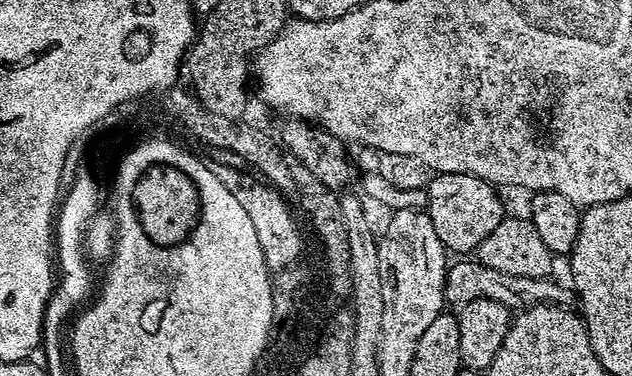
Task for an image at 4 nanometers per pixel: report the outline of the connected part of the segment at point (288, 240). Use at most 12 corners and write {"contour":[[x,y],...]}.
{"contour":[[216,164],[247,211],[267,269],[295,264],[304,243],[277,189]]}

